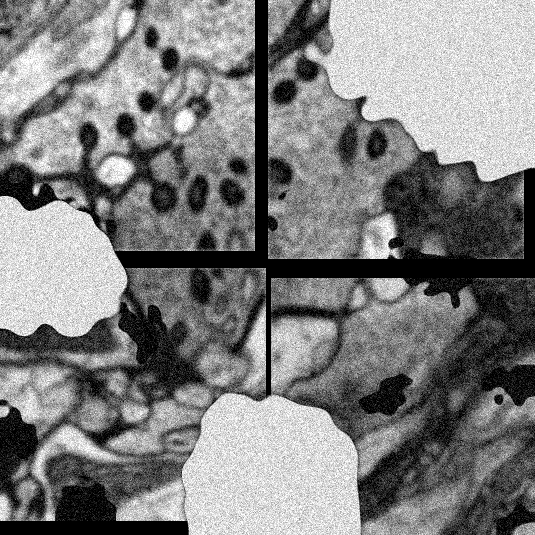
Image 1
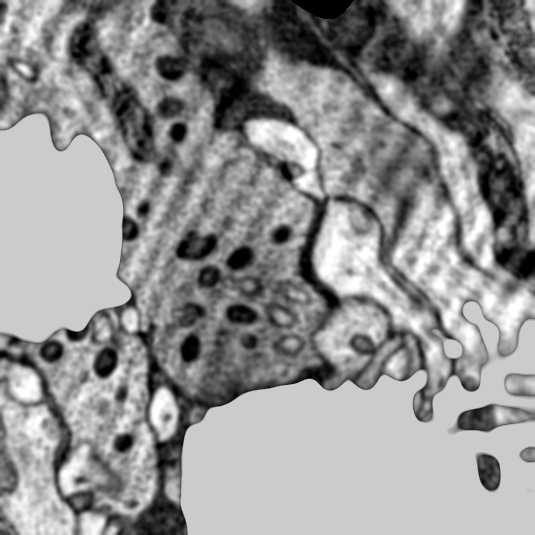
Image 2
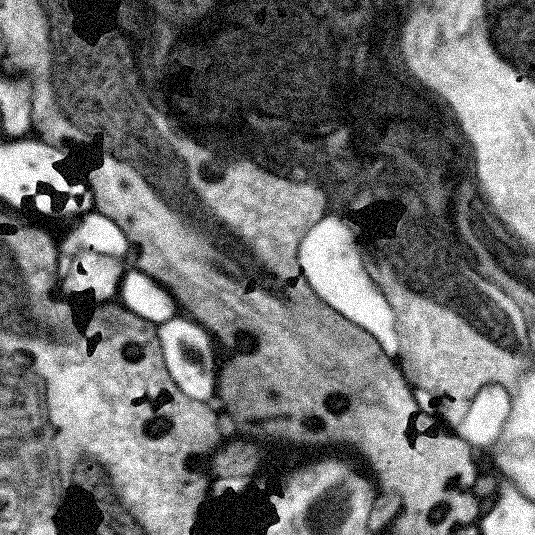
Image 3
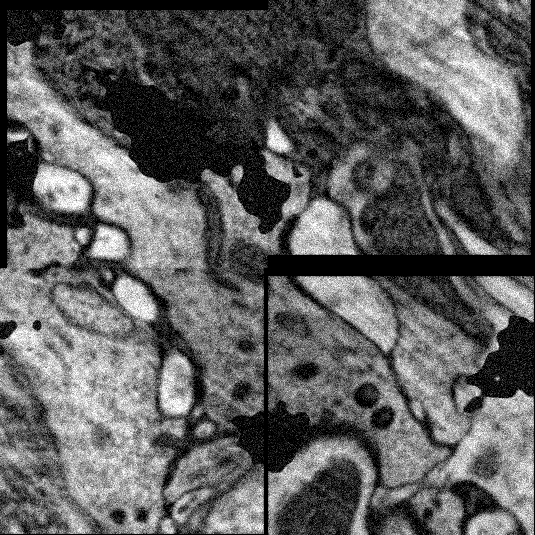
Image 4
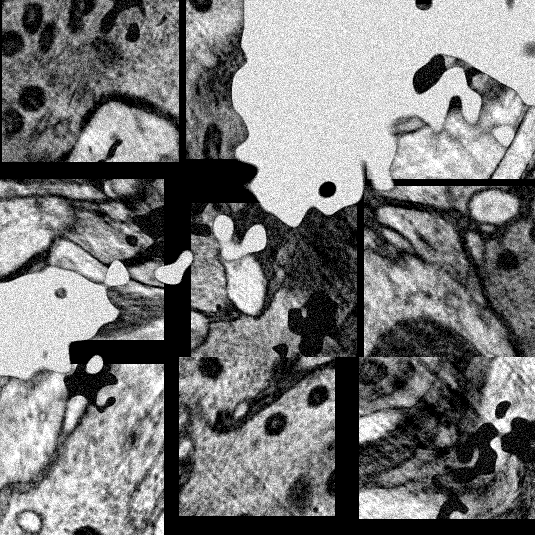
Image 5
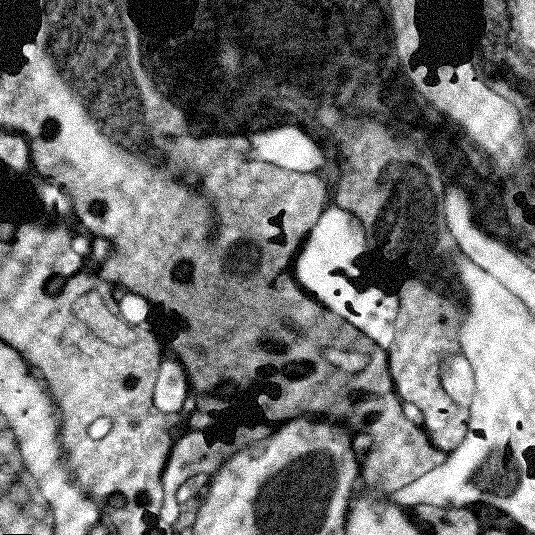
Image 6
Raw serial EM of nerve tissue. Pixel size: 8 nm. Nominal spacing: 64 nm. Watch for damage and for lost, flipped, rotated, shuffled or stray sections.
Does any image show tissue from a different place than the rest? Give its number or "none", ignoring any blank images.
none

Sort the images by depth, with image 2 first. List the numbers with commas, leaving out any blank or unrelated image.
2, 1, 5, 6, 4, 3

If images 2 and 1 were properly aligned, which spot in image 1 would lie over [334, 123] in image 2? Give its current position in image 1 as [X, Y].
[427, 310]

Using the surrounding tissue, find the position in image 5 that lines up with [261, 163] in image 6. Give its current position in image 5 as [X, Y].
[223, 267]

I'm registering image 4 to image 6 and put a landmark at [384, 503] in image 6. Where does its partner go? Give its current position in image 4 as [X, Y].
[394, 498]

